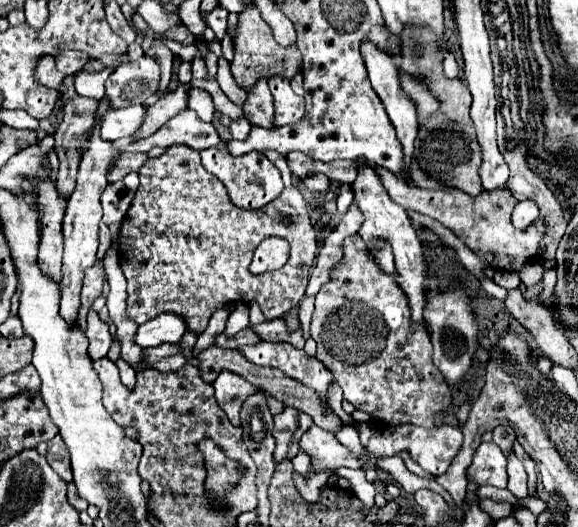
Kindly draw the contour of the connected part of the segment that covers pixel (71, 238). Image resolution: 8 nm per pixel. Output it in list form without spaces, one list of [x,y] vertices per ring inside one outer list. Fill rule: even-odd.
[[[100,119],[96,121],[94,135],[90,139],[90,149],[82,155],[78,177],[76,177],[76,189],[68,197],[68,209],[64,215],[62,223],[62,235],[64,235],[64,257],[62,257],[62,281],[60,281],[60,291],[62,291],[62,301],[60,301],[60,315],[72,323],[78,317],[78,307],[80,307],[80,289],[82,289],[82,279],[84,271],[96,263],[96,249],[98,249],[98,225],[102,219],[102,205],[100,205],[100,195],[106,189],[108,181],[108,169],[116,161],[118,151],[110,141],[100,139]]]

